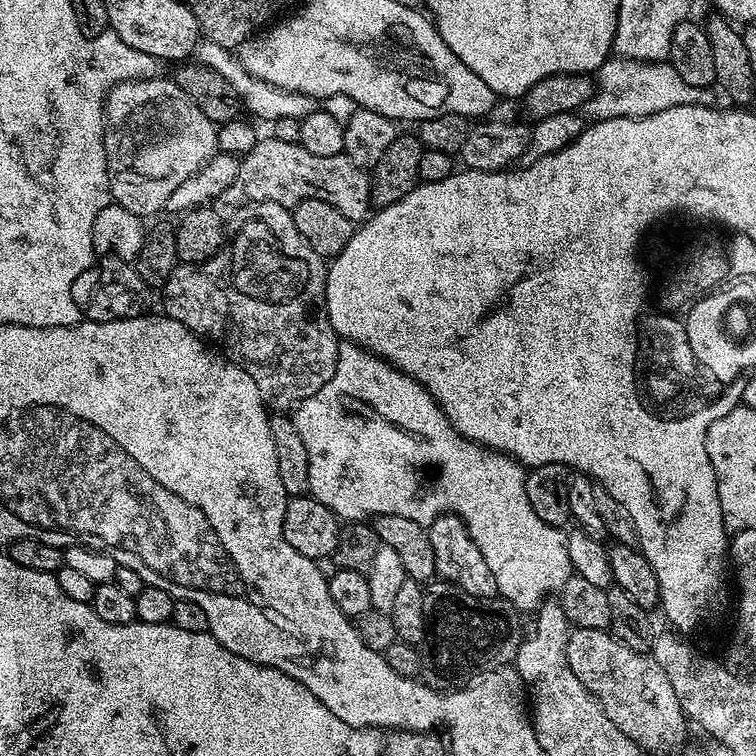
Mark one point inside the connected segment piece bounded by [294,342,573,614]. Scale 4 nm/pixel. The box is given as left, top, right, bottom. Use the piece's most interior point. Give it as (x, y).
(379, 444)

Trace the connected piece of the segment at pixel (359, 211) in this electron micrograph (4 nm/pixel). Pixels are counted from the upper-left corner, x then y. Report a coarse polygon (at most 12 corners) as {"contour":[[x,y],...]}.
{"contour":[[257,139],[223,203],[306,198],[369,219],[372,181],[343,154]]}

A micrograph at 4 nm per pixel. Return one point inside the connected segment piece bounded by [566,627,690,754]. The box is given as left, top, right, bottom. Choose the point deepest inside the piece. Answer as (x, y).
(632, 689)

